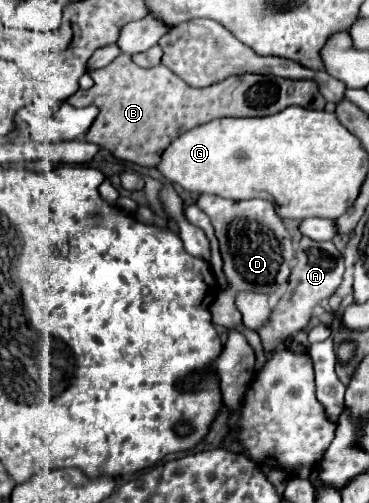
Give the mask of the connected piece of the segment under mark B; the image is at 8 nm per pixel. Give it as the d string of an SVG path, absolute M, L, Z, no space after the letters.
M120 54L108 66L94 70L90 76L94 86L90 90L78 90L72 94L72 98L66 100L74 108L92 104L100 110L84 138L102 148L108 148L118 160L128 160L140 166L156 166L164 148L178 134L214 118L270 116L292 104L310 110L322 110L326 104L314 80L242 74L230 76L208 88L192 88L162 64L144 70L136 66L128 54Z

